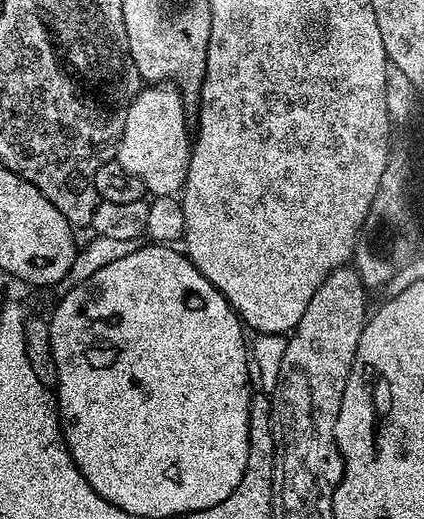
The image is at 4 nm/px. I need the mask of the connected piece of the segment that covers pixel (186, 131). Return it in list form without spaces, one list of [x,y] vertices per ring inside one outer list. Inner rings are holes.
[[[152,84],[141,89],[126,112],[126,124],[122,128],[122,140],[116,150],[115,161],[120,162],[122,168],[126,168],[126,172],[138,176],[149,195],[157,194],[160,198],[168,198],[171,194],[179,195],[183,191],[190,153],[190,122],[188,126],[184,109],[186,103],[179,89],[168,84]]]

